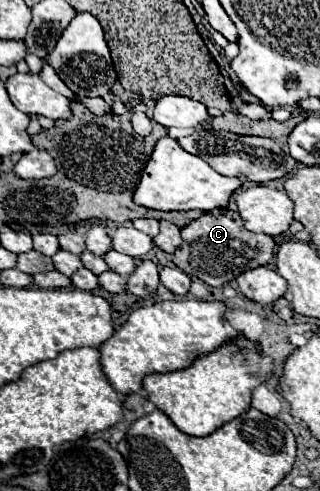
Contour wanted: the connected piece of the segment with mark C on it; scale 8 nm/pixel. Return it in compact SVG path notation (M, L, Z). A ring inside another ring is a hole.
M213 209L203 213L199 219L191 221L181 229L183 243L173 253L173 263L187 275L197 277L211 287L221 287L225 281L233 281L241 273L269 265L275 251L275 239L265 233L253 233L243 227L243 219L237 211Z

